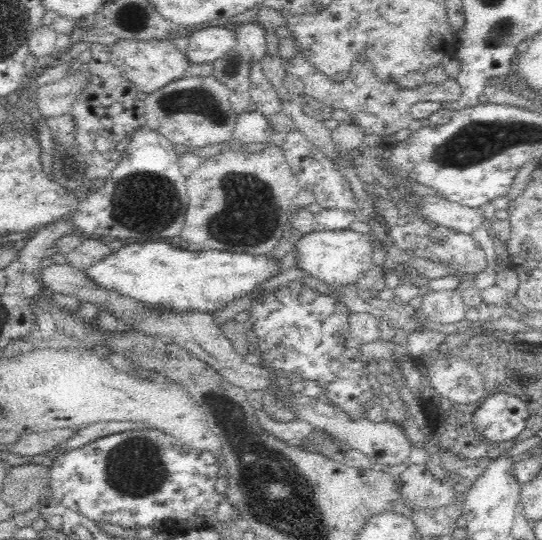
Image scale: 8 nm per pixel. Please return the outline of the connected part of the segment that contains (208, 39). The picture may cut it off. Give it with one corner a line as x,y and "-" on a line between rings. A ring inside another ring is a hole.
209,26
190,34
182,44
190,64
213,64
237,45
235,32
223,26

